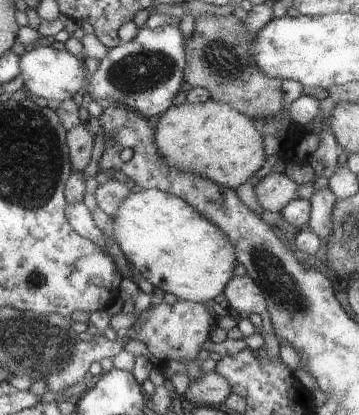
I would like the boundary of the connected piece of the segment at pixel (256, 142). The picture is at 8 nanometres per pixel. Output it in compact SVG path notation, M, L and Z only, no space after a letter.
M213 99L204 104L172 105L153 128L153 143L160 158L172 169L236 189L254 176L267 160L262 147L264 137L253 120L233 106Z

